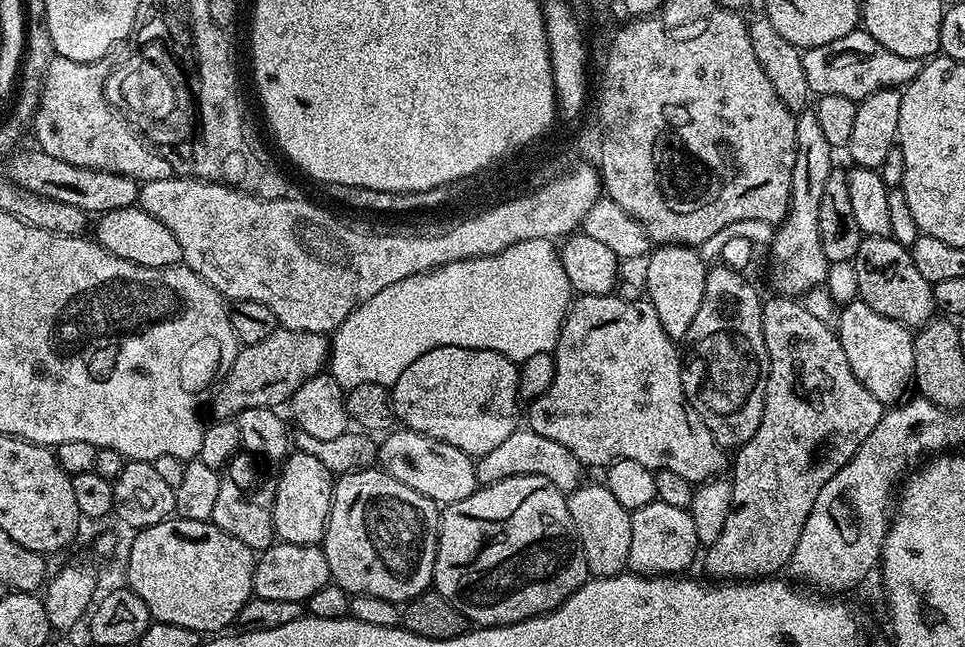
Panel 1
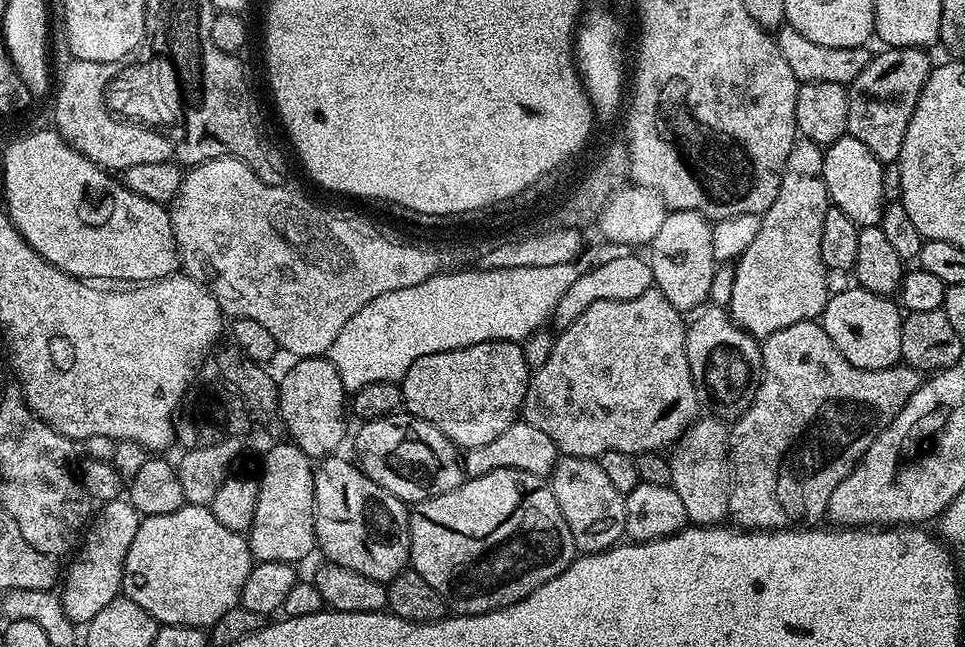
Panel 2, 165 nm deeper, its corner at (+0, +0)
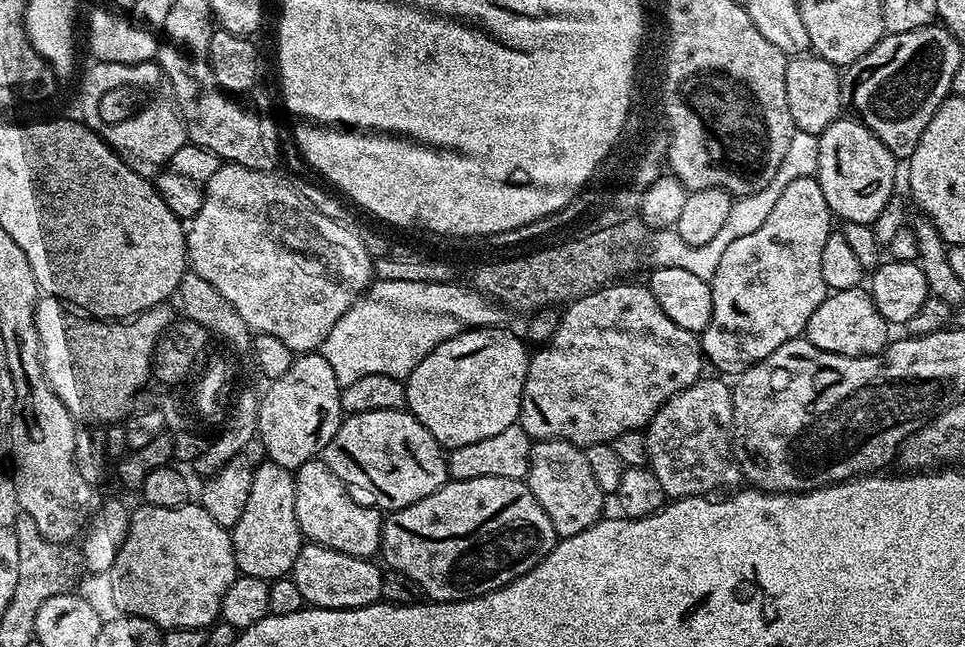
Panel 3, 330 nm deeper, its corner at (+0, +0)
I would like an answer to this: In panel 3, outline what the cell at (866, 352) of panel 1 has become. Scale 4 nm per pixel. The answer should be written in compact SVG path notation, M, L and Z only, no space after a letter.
M863 287L832 292L810 314L810 322L806 329L806 339L818 350L826 350L843 356L873 356L890 343L890 325L878 314L878 306L874 306L871 291Z

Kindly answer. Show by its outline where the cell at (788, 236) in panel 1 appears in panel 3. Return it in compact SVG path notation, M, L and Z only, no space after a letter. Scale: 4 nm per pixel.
M815 175L808 177L794 178L792 182L778 197L778 202L774 205L774 210L766 217L766 222L762 223L760 229L752 234L743 235L742 238L735 239L733 243L722 253L722 258L718 261L718 270L714 270L714 278L710 285L712 289L713 312L710 314L709 324L705 326L703 332L699 333L700 350L704 353L705 361L709 365L712 364L720 372L733 372L739 374L746 371L750 366L754 366L758 362L762 362L762 358L770 358L770 354L774 354L774 350L778 350L778 346L782 346L786 342L795 340L805 335L808 323L810 322L810 314L814 314L814 310L818 310L818 306L822 306L822 302L829 296L830 289L826 286L826 282L822 278L822 250L826 247L826 238L834 230L834 217L828 203L826 202L826 194L822 194L822 186Z

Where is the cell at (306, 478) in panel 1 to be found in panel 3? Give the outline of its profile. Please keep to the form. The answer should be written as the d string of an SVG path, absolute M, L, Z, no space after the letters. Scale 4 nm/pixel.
M271 462L257 463L254 467L254 482L250 482L250 499L246 501L246 510L242 510L242 518L230 529L232 549L236 555L237 569L243 575L262 578L269 582L287 577L294 566L294 558L298 558L302 537L298 518L294 514L294 498L296 497L296 478L291 468L283 468Z

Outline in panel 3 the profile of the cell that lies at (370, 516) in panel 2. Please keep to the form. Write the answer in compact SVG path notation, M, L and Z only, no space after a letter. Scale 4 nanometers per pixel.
M323 459L308 460L301 468L295 469L294 475L294 514L298 518L300 534L305 541L321 544L351 556L372 558L379 553L380 535L384 529L381 509L367 503L359 504L348 485L343 484L324 465Z

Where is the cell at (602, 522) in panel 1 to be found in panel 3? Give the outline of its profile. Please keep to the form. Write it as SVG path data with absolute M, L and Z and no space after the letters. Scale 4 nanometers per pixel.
M565 440L535 441L526 483L534 498L538 498L538 506L542 506L550 522L554 522L557 537L582 534L582 530L594 526L605 515L606 493L594 479L590 462L586 462L584 448L579 444L571 444Z

